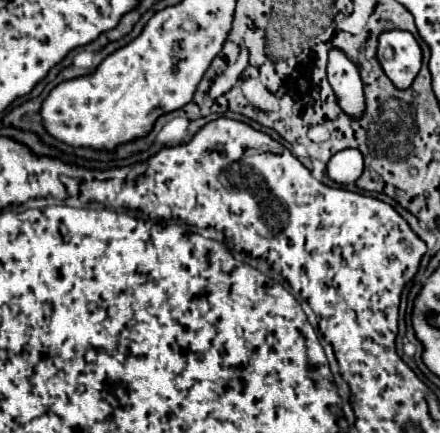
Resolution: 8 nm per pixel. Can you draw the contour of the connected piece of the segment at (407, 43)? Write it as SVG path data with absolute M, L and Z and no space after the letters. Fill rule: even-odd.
M382 31L376 55L382 71L396 89L408 89L422 67L422 51L410 31Z

